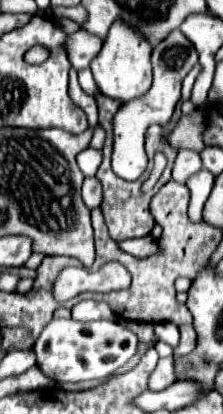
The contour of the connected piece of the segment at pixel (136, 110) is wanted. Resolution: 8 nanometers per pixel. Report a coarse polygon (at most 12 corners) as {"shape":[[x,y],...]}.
{"shape":[[171,32],[153,48],[153,86],[113,120],[113,172],[137,180],[151,124],[167,124],[195,46]]}

